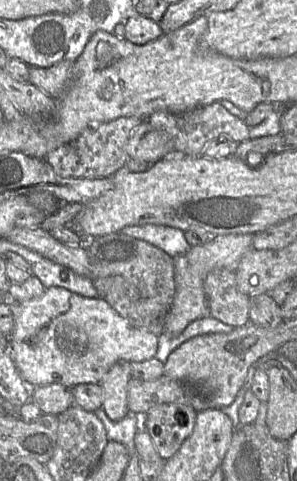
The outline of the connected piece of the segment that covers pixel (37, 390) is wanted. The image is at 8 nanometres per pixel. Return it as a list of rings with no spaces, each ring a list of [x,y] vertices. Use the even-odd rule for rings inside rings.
[[[52,383],[31,388],[31,401],[42,413],[59,415],[74,405],[72,387]]]

